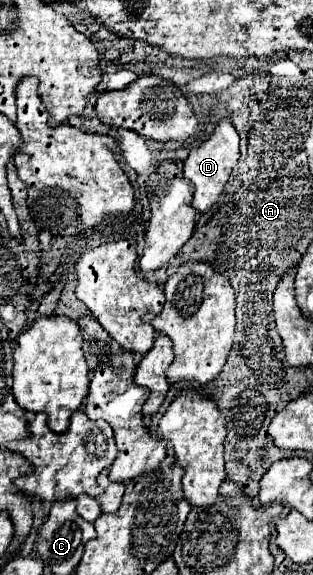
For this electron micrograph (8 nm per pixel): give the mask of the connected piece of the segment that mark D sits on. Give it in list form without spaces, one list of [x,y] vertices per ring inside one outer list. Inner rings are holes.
[[[220,120],[220,124],[216,126],[214,134],[198,148],[192,148],[188,158],[184,160],[184,178],[188,178],[194,184],[194,200],[192,200],[192,208],[198,210],[200,214],[210,210],[220,194],[224,192],[224,186],[232,174],[234,164],[240,158],[240,148],[238,148],[238,132],[232,126],[230,120]]]

